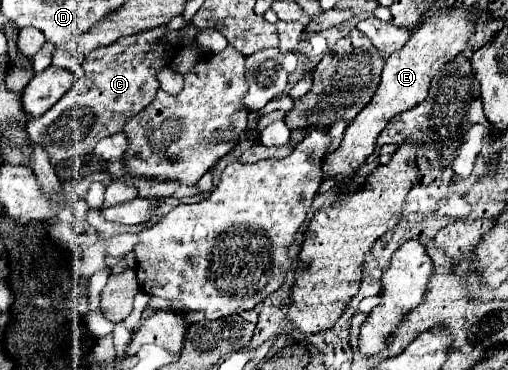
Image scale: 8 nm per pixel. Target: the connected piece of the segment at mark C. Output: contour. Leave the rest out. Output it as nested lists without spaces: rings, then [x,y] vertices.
[[[154,28],[124,36],[108,48],[90,52],[83,62],[84,76],[74,82],[56,106],[28,124],[26,132],[30,140],[48,150],[52,164],[58,164],[90,154],[98,140],[122,132],[126,120],[144,110],[160,90],[156,74],[168,66],[166,54],[176,52],[174,46],[178,46],[178,38],[178,30]]]

